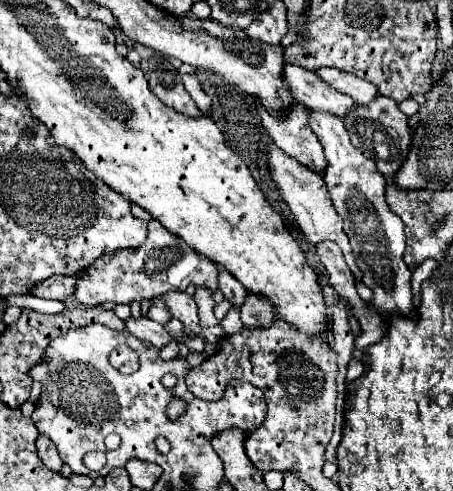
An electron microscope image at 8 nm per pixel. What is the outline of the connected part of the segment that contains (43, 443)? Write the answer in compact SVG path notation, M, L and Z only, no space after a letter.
M40 434L38 440L36 440L36 446L38 446L38 456L40 460L52 468L54 472L58 472L62 468L62 460L60 460L60 454L56 452L56 446L52 444L52 440L48 440L48 436Z

